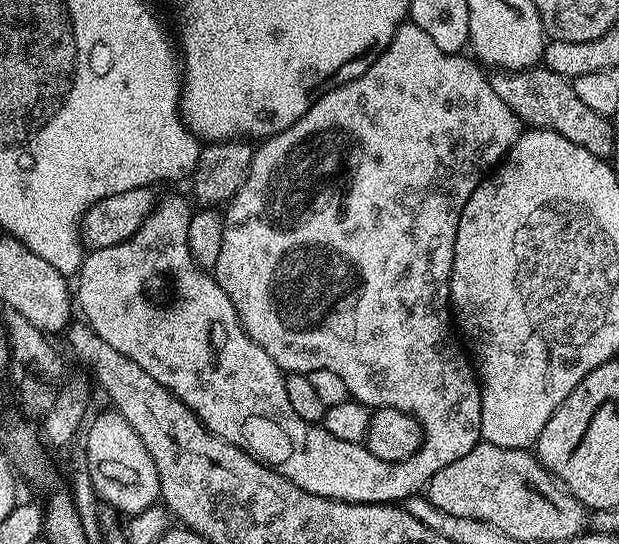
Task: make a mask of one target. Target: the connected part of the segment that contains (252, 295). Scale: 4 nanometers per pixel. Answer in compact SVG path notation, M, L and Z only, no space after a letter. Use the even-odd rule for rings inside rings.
M410 22L403 23L397 30L397 34L393 34L393 42L389 42L387 49L384 52L379 53L379 55L371 61L369 70L365 70L365 74L361 74L361 78L351 80L339 88L329 90L321 99L314 100L313 103L311 103L309 110L296 124L289 126L283 132L278 132L275 136L266 137L266 139L260 143L263 145L258 145L258 147L254 149L250 172L248 172L247 176L244 178L240 188L237 189L235 196L226 202L225 209L227 209L227 212L224 211L222 213L223 233L221 234L221 254L217 254L217 262L213 269L213 275L215 275L216 281L211 277L212 273L200 268L199 265L195 263L194 258L189 254L189 222L191 221L193 208L192 205L187 205L187 202L189 203L188 197L167 196L164 200L162 197L162 199L156 203L153 211L149 214L149 218L145 218L141 230L137 230L131 238L125 242L121 242L117 246L96 248L88 251L86 255L84 255L83 265L81 265L77 273L79 285L74 285L73 288L73 296L77 301L78 315L80 312L80 314L83 315L80 317L82 317L85 323L88 324L88 326L91 327L91 329L94 330L106 344L113 346L113 350L117 350L117 354L125 354L125 358L137 362L137 366L141 366L141 370L145 370L145 374L149 374L149 378L157 378L157 382L161 382L161 386L165 386L165 390L169 390L186 408L191 410L195 417L198 418L209 431L213 434L217 434L225 442L229 442L233 446L245 450L245 454L249 454L253 459L261 461L262 464L266 464L267 467L272 468L277 474L284 476L289 482L293 482L293 486L301 486L301 490L305 490L309 494L317 494L321 498L344 500L350 504L399 504L400 502L406 502L410 496L420 495L420 493L426 489L427 483L433 478L433 474L437 474L437 470L449 466L449 462L457 462L457 458L465 458L465 454L469 454L469 450L473 450L473 446L477 446L481 442L481 394L479 393L480 386L477 379L477 372L473 367L472 361L469 359L468 353L465 351L464 345L463 348L459 345L460 337L453 327L453 312L449 307L451 298L451 271L453 270L453 250L455 249L455 239L457 238L457 222L461 218L461 210L465 210L465 202L473 194L473 190L477 190L477 186L483 181L485 173L488 170L494 169L496 165L502 161L503 157L506 156L507 151L514 146L515 140L519 137L521 131L521 122L513 114L513 110L509 110L509 106L505 106L505 102L501 102L501 98L497 98L497 94L493 94L493 86L491 85L488 73L484 71L474 59L468 58L468 60L466 60L465 57L466 55L463 54L437 50L437 46L433 43L433 38L429 38L429 34L425 34L425 30L421 30L421 26L417 26ZM313 370L333 370L333 374L341 374L341 379L347 384L350 399L358 400L360 404L401 410L405 414L417 418L419 420L419 425L423 428L423 441L417 452L401 462L381 462L381 458L373 458L373 454L369 454L369 450L362 443L354 444L353 442L341 442L341 438L333 438L333 434L329 434L318 423L303 421L299 418L297 414L293 412L292 407L289 406L289 399L285 390L285 373L306 374Z

